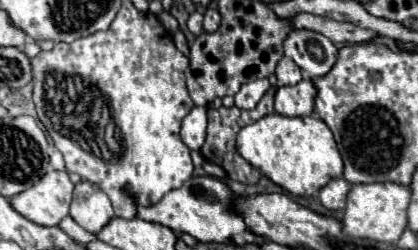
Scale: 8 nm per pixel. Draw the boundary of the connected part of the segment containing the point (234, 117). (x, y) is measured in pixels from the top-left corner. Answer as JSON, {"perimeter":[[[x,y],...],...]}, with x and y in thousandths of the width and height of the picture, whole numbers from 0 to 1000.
{"perimeter":[[[500,432],[500,504],[495,504],[495,560],[481,592],[481,616],[495,648],[524,656],[553,720],[577,736],[610,736],[624,696],[605,672],[591,640],[567,616],[562,544],[577,520],[572,504],[577,440],[572,432]]]}

